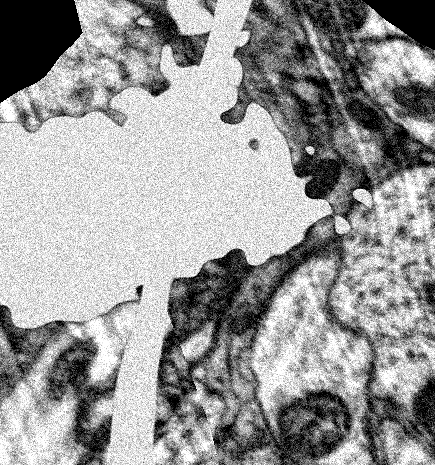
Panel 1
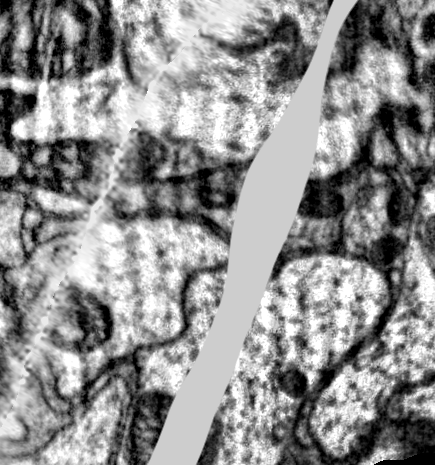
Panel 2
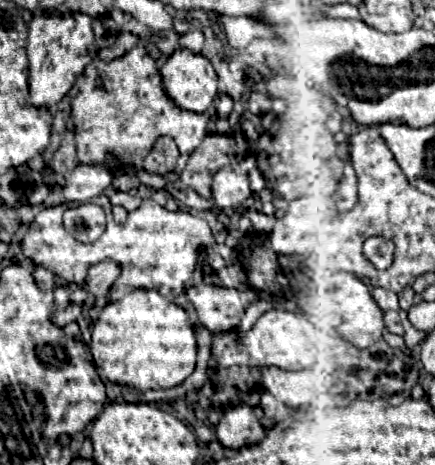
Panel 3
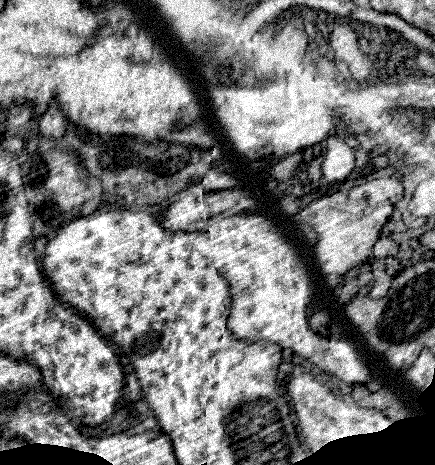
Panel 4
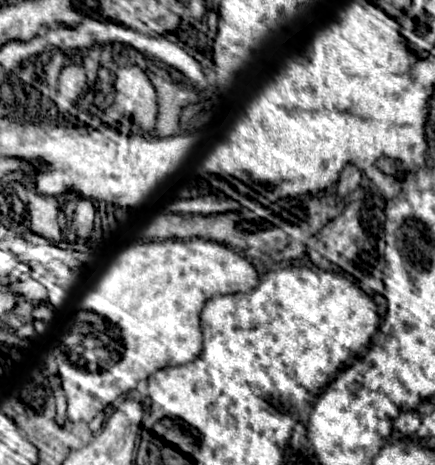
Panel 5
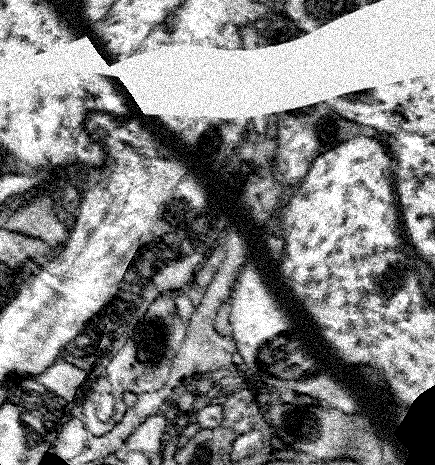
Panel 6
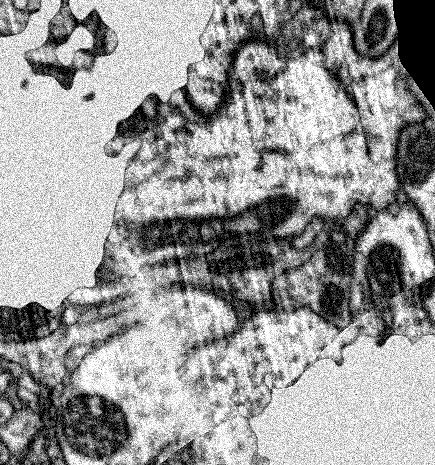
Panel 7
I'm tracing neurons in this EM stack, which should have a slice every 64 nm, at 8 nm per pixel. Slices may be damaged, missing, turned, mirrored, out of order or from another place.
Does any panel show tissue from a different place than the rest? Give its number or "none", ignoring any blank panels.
3

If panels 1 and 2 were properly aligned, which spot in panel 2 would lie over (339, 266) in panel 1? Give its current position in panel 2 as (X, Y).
(222, 262)

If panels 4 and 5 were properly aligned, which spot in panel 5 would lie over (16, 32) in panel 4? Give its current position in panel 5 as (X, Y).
(387, 82)

